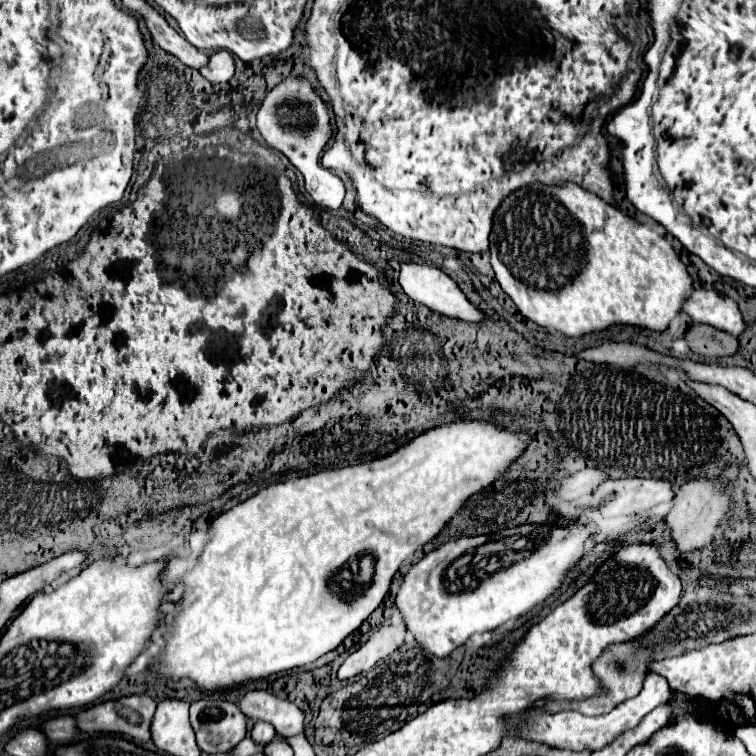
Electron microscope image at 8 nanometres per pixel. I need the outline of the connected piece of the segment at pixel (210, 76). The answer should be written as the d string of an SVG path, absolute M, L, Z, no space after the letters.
M216 51L210 55L208 65L200 67L200 75L204 75L210 83L224 83L230 81L234 75L234 59L228 51Z

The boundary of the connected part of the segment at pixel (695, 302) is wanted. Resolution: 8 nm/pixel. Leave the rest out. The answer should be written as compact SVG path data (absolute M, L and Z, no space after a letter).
M698 289L692 297L686 299L684 311L694 319L694 323L712 325L732 337L740 339L744 335L744 321L738 311L736 301L714 291L714 289Z

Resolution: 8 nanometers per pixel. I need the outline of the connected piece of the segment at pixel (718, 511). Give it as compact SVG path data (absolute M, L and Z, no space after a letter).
M726 469L722 475L722 481L712 483L712 481L690 481L686 483L674 497L674 505L670 513L666 515L666 523L672 529L672 539L678 543L680 551L694 551L710 543L718 521L724 517L730 505L730 491L728 485L736 481L738 471L736 469Z

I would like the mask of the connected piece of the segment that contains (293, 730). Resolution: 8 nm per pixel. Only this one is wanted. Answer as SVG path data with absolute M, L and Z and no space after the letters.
M248 691L240 701L240 709L252 721L272 723L282 737L304 733L304 711L266 691Z

